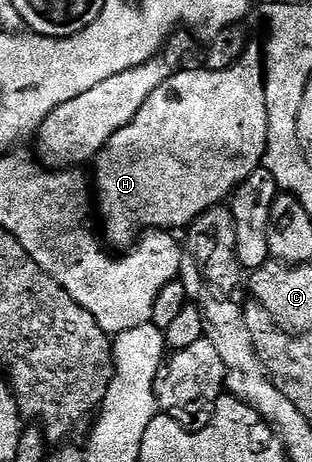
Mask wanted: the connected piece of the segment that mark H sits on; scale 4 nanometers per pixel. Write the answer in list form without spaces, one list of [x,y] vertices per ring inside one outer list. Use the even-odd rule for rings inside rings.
[[[249,46],[240,63],[226,70],[211,72],[196,66],[189,72],[184,71],[173,71],[172,76],[146,98],[132,121],[122,126],[95,157],[94,204],[100,207],[100,216],[104,219],[103,239],[113,249],[131,248],[138,234],[145,230],[187,229],[203,212],[215,204],[224,204],[235,192],[236,185],[261,167],[268,151],[268,107],[259,47]]]

